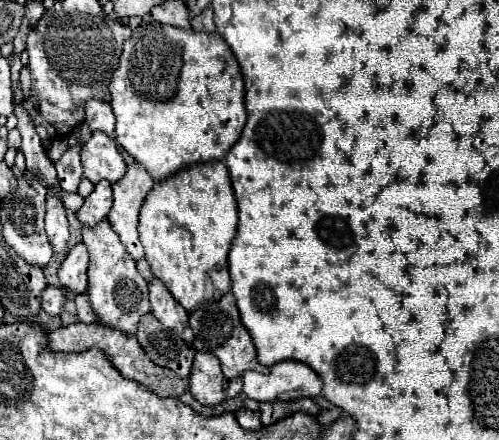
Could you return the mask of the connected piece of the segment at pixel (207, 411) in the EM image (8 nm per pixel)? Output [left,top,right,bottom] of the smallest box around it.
[48,323,260,417]

